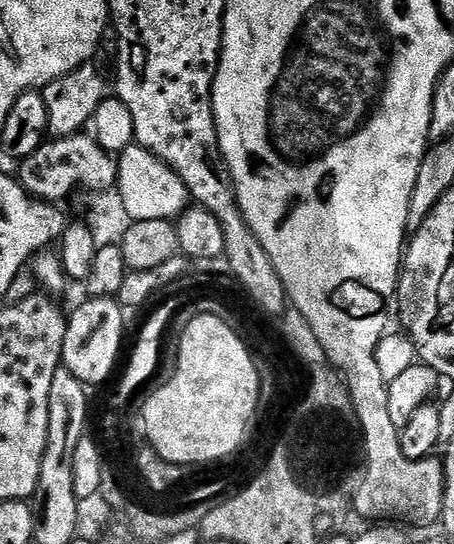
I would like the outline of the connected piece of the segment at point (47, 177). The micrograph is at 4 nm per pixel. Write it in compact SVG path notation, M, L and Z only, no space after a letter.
M90 134L60 136L47 139L27 160L17 165L16 179L22 189L29 192L35 200L62 202L65 196L83 188L87 194L102 192L113 188L118 182L118 161L111 153L102 149Z

